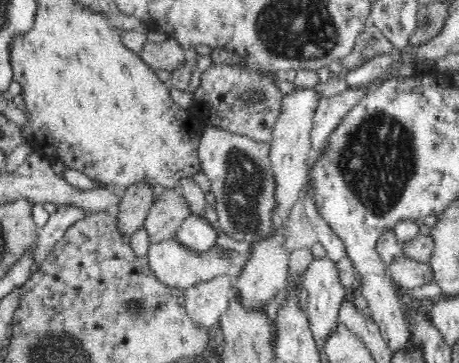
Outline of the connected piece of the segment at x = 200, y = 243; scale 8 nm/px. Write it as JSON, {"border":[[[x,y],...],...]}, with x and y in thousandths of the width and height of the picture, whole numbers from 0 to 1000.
{"border":[[[416,587],[390,620],[379,656],[420,697],[447,697],[471,678],[473,636],[442,595]]]}

